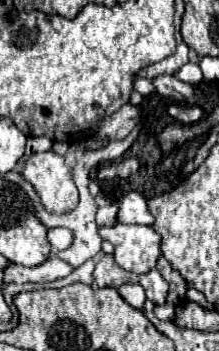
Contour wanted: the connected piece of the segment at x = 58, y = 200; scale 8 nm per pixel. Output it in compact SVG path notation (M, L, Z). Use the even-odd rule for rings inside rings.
M45 151L25 157L23 177L35 187L49 213L67 213L77 205L77 187L61 155Z

